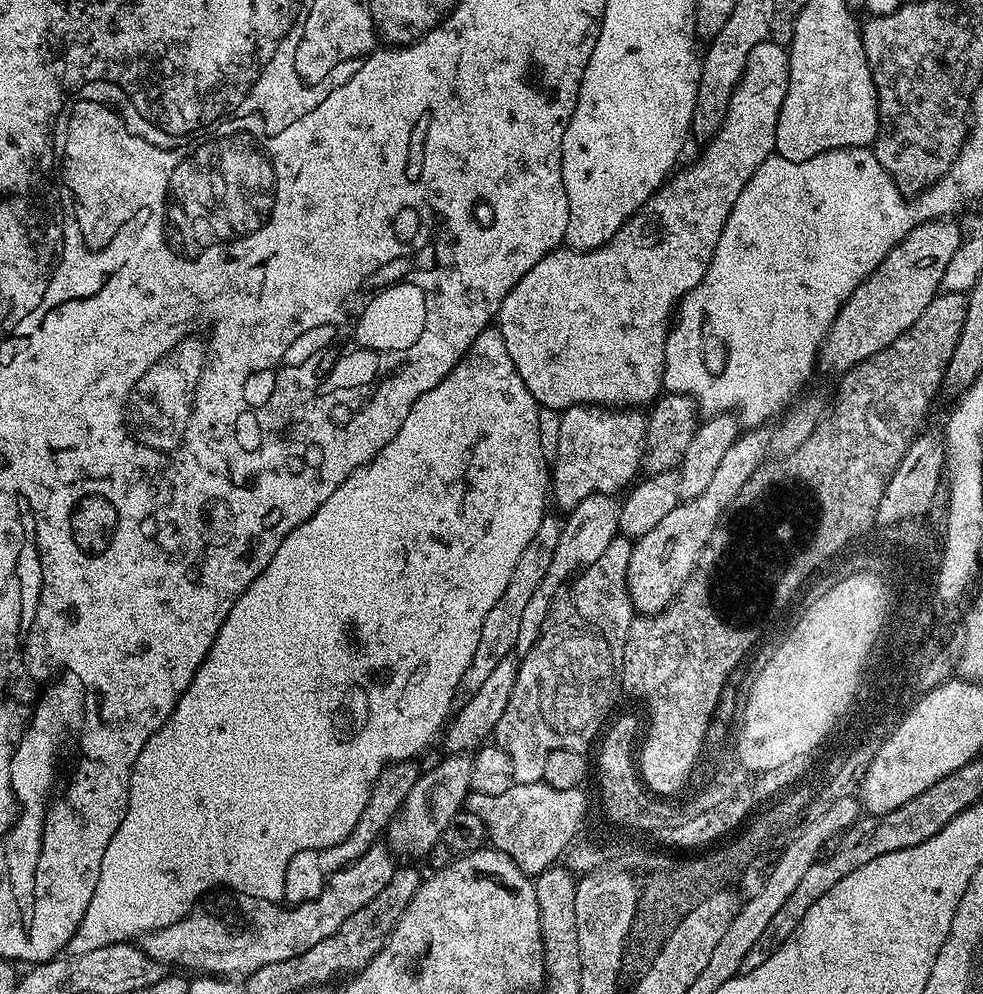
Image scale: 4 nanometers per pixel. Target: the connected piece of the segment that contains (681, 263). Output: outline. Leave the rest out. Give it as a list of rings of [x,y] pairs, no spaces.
[[[770,39],[758,42],[758,46],[754,46],[754,50],[750,50],[750,54],[746,58],[746,70],[742,70],[742,78],[730,98],[726,118],[715,136],[703,145],[704,153],[693,164],[673,171],[668,179],[660,185],[660,189],[600,248],[577,250],[571,246],[561,246],[555,252],[544,256],[542,262],[538,262],[538,266],[534,266],[534,270],[527,272],[506,294],[498,313],[498,327],[502,334],[502,342],[506,342],[506,350],[510,350],[510,358],[514,358],[514,366],[518,370],[522,382],[526,382],[526,390],[530,390],[530,394],[541,409],[563,410],[579,404],[599,404],[619,409],[631,408],[644,406],[640,404],[651,405],[661,395],[664,388],[664,359],[666,358],[670,321],[673,319],[680,301],[684,299],[684,295],[690,290],[694,290],[694,286],[698,286],[698,282],[702,282],[702,278],[710,266],[710,258],[714,258],[718,238],[722,238],[722,226],[726,226],[726,218],[730,218],[730,210],[734,210],[734,202],[738,202],[738,194],[742,194],[742,186],[746,186],[746,182],[750,182],[754,170],[758,170],[758,166],[762,166],[762,162],[766,162],[766,158],[776,151],[778,114],[782,110],[782,102],[786,102],[786,90],[789,82],[788,48],[775,45]]]

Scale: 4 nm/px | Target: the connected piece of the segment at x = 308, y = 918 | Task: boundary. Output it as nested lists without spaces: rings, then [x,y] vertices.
[[[377,846],[366,850],[366,854],[362,854],[362,858],[358,858],[353,864],[348,864],[342,870],[334,872],[325,882],[322,892],[312,901],[285,906],[274,900],[254,898],[241,892],[224,894],[228,896],[212,894],[196,903],[188,911],[188,915],[182,917],[178,922],[165,928],[156,928],[153,932],[145,932],[143,936],[139,937],[138,947],[149,958],[167,966],[177,964],[180,968],[197,968],[200,971],[197,973],[215,974],[220,978],[246,978],[254,970],[262,970],[262,966],[270,966],[270,962],[286,962],[286,958],[306,954],[306,950],[310,950],[310,946],[318,946],[318,942],[322,942],[322,938],[330,938],[330,934],[337,932],[342,926],[342,922],[346,922],[346,918],[350,918],[350,914],[362,910],[362,906],[366,906],[366,902],[378,898],[378,894],[382,894],[382,890],[386,890],[397,867],[398,864],[393,853],[387,847]]]

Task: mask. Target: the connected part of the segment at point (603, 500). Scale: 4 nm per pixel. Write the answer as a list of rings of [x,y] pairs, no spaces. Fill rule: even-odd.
[[[612,494],[591,496],[582,502],[578,502],[578,506],[567,513],[568,520],[566,516],[560,529],[558,550],[554,550],[550,570],[546,570],[546,578],[542,578],[542,582],[538,582],[538,590],[534,590],[534,594],[522,614],[522,623],[518,629],[515,646],[517,653],[526,653],[534,646],[561,585],[571,581],[573,577],[583,572],[590,566],[590,562],[598,562],[598,558],[604,553],[606,546],[610,546],[610,542],[617,539],[620,525],[620,504],[616,499],[617,497]]]

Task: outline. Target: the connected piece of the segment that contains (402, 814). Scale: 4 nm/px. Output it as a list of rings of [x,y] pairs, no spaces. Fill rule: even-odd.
[[[448,754],[443,758],[445,760],[438,761],[425,776],[412,780],[412,789],[406,793],[399,811],[388,824],[386,844],[397,857],[427,857],[434,842],[442,838],[442,830],[446,830],[450,818],[454,818],[454,814],[458,814],[465,807],[470,791],[472,756]]]

